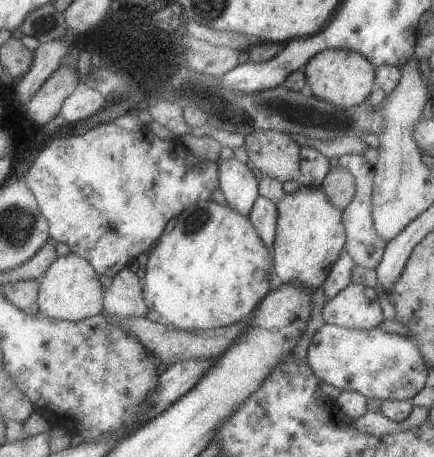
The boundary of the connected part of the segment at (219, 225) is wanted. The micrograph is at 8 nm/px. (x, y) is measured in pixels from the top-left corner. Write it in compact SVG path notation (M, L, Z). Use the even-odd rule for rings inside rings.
M200 200L200 202L196 202L196 205L186 210L180 218L174 220L173 224L174 228L170 232L166 232L164 238L160 238L160 244L158 244L158 248L152 252L152 256L148 259L142 276L144 295L147 303L150 304L150 309L160 313L165 322L174 324L180 330L190 331L213 330L214 328L230 326L244 320L248 317L248 314L255 311L270 291L270 280L268 280L270 258L268 256L271 254L271 250L264 246L263 240L259 237L259 234L256 234L255 226L252 226L247 216L238 214L232 206L224 206L224 204L218 204L214 200Z

